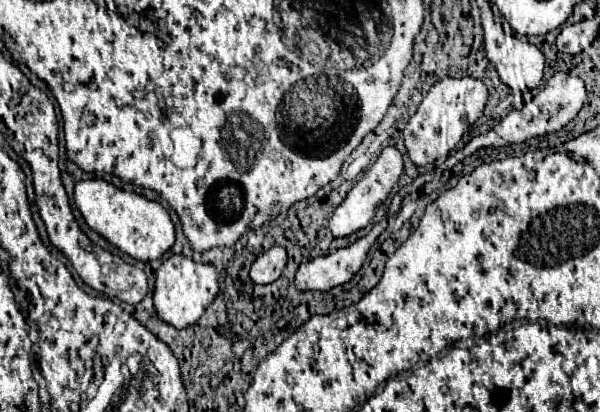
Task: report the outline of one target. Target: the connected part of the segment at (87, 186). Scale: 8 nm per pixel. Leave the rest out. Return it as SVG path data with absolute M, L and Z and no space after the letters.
M81 180L75 184L75 204L89 228L105 236L121 252L137 260L157 260L175 242L175 226L169 212L155 200L147 200L137 192L127 192L107 180Z

